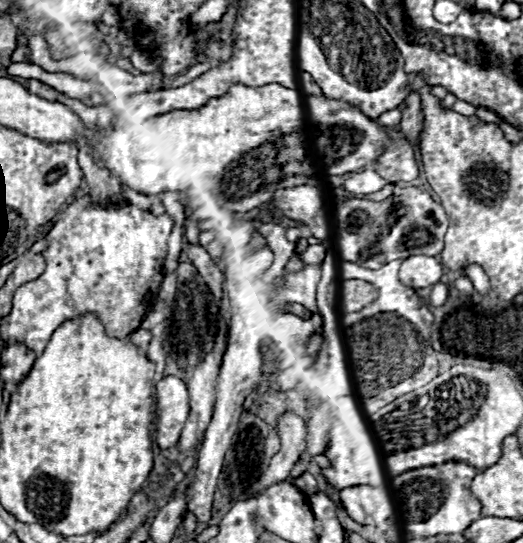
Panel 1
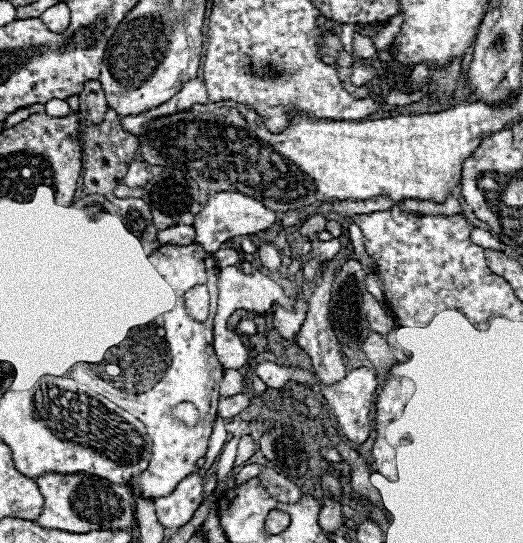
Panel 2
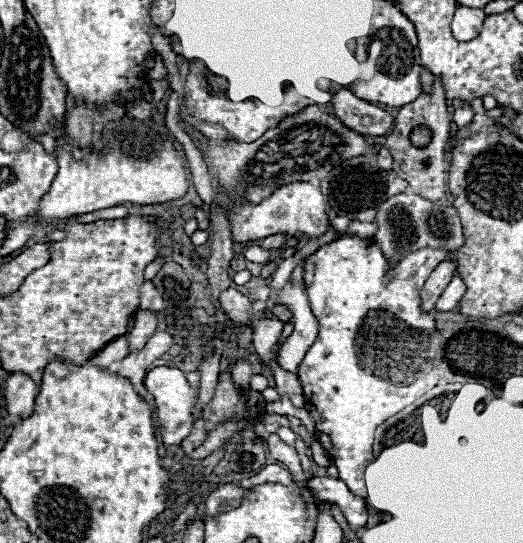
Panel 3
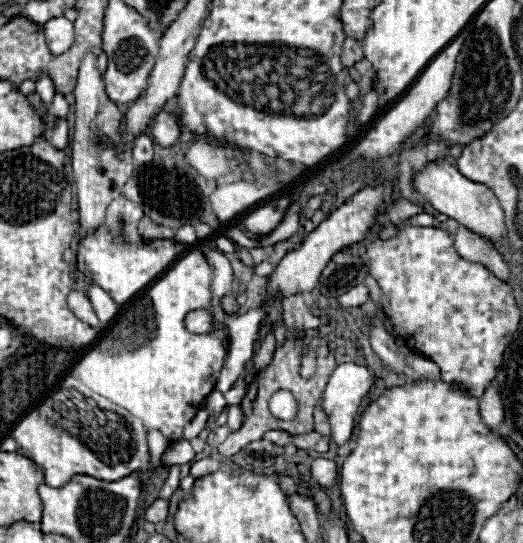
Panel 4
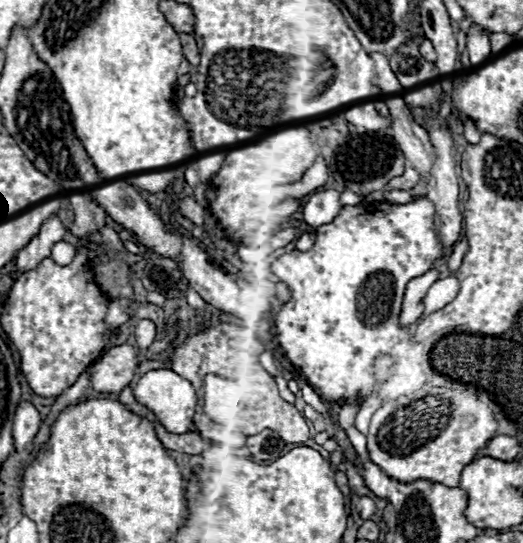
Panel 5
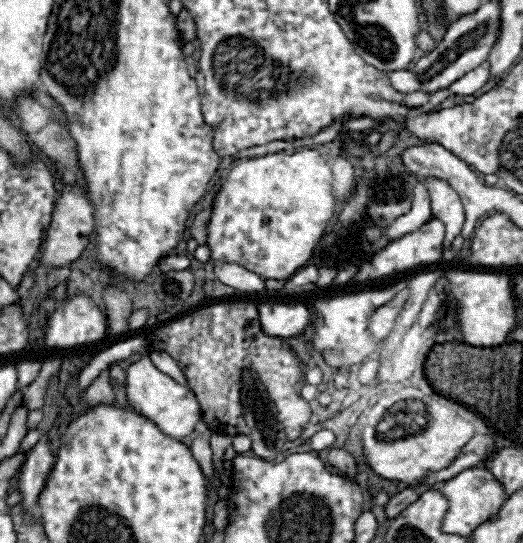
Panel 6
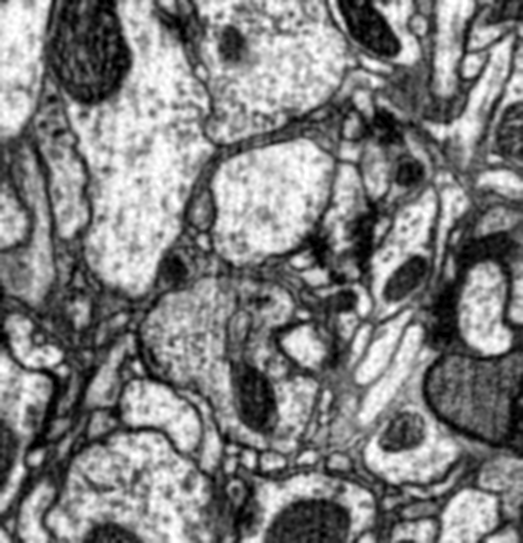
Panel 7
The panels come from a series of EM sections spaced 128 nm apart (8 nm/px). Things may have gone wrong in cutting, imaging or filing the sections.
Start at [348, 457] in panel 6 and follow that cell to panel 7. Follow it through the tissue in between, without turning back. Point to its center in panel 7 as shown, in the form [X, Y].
[338, 462]

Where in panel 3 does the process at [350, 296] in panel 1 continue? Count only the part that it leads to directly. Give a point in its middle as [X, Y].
[406, 222]

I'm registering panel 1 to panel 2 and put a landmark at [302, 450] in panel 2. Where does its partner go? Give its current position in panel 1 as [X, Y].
[235, 453]

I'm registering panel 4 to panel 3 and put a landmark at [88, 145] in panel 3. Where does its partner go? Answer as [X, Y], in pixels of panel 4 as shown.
[423, 134]

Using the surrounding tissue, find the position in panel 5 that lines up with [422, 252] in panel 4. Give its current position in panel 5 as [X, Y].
[85, 256]

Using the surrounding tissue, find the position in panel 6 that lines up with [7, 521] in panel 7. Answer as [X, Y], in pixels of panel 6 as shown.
[5, 512]

